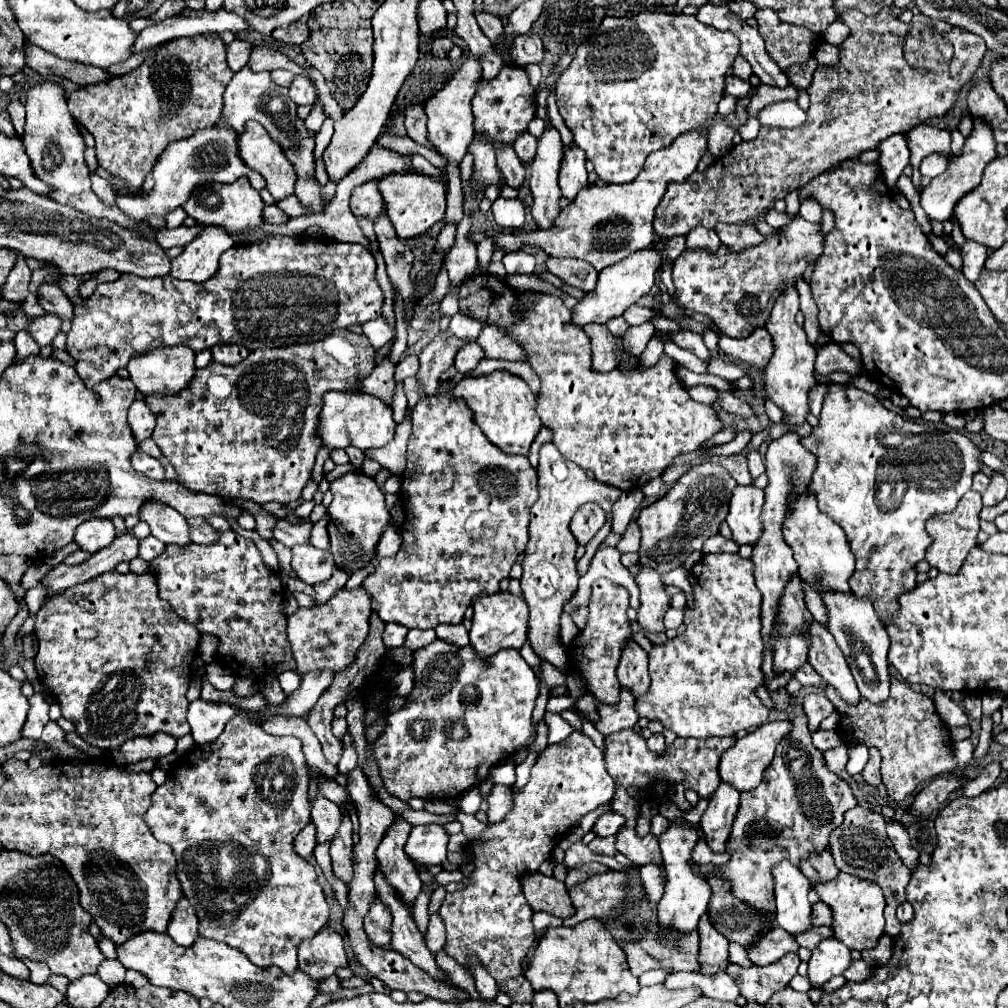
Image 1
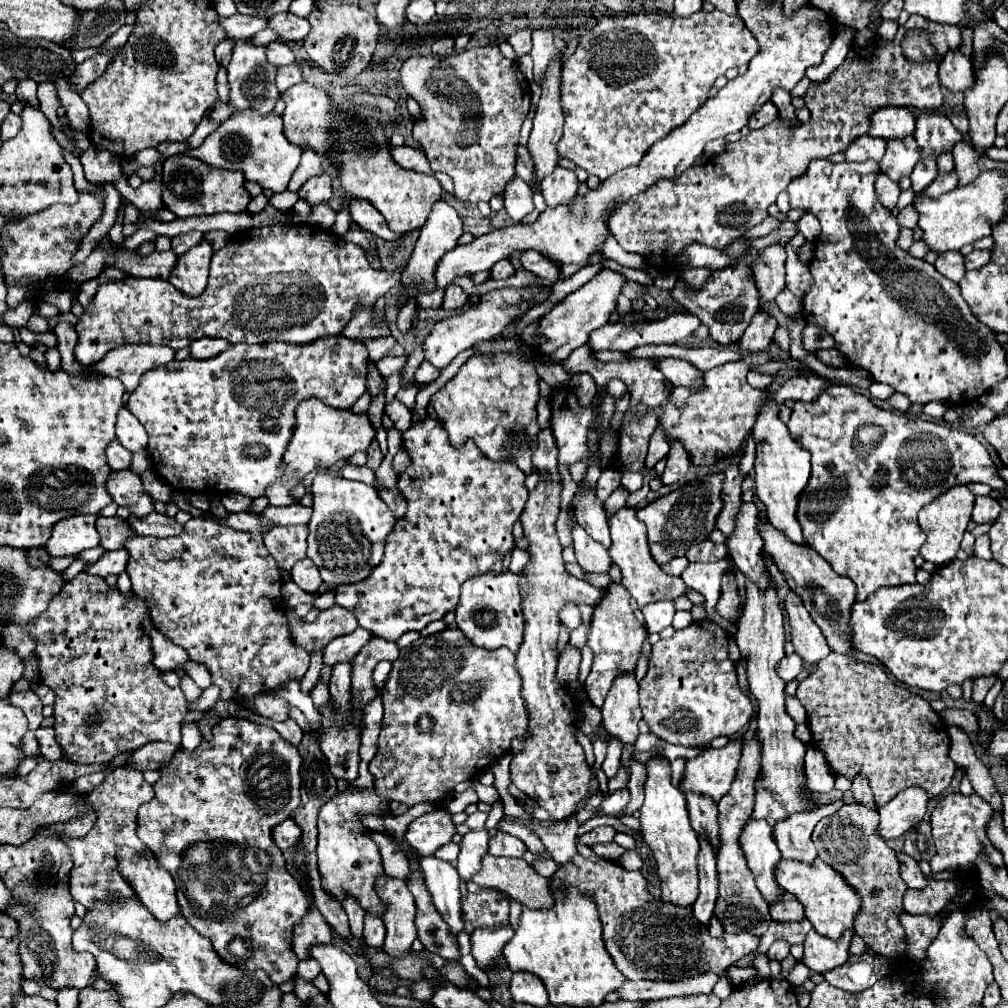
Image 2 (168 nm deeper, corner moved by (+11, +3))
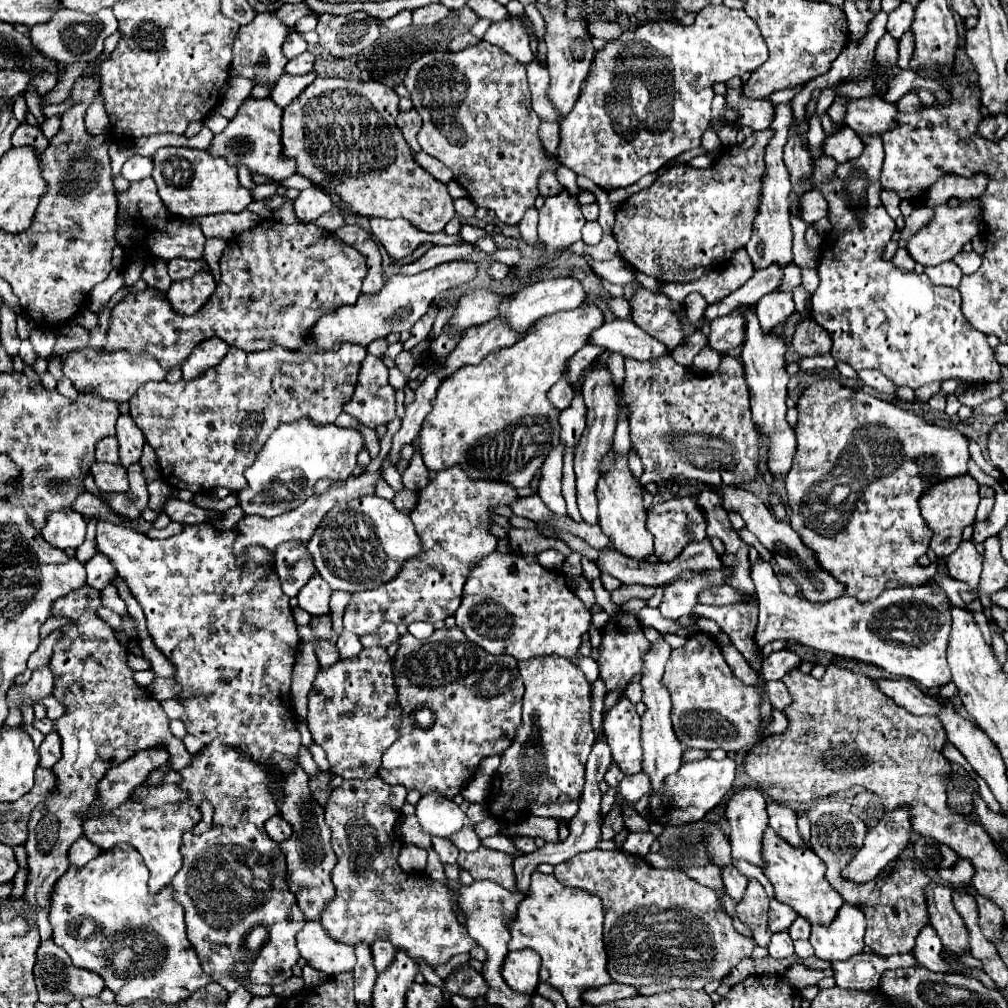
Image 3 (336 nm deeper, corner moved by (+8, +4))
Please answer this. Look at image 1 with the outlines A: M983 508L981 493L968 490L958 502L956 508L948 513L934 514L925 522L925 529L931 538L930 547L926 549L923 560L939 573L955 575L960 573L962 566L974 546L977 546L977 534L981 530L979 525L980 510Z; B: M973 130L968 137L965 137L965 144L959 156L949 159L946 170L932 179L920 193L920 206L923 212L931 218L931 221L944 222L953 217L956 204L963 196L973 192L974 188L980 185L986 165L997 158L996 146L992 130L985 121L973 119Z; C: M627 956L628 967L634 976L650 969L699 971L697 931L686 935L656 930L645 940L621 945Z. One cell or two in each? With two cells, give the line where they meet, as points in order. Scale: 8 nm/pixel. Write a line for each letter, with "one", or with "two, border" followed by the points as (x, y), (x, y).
A: one
B: one
C: one

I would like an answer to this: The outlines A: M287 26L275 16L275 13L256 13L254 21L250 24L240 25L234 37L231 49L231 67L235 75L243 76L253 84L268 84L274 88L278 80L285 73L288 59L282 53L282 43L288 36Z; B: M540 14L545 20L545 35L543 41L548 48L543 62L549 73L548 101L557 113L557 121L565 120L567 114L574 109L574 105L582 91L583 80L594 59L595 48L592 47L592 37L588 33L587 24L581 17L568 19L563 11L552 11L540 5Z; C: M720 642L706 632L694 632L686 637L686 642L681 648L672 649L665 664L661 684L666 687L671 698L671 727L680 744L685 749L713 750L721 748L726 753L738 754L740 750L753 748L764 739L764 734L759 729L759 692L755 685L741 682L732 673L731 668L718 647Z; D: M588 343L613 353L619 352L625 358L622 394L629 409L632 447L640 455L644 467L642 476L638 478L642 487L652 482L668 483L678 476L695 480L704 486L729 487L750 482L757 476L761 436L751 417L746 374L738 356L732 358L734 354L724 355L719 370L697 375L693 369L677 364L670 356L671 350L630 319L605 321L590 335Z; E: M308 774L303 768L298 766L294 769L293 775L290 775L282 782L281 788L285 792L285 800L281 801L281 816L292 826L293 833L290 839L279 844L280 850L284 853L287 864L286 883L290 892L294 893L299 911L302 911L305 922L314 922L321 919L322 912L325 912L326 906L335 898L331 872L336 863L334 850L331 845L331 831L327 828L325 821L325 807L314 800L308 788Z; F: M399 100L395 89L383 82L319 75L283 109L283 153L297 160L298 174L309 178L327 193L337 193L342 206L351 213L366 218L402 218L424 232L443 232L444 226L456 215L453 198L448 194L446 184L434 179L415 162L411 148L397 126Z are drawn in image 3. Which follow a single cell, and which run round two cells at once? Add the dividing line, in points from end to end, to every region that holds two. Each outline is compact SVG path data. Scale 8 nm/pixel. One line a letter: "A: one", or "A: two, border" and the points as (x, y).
A: one
B: one
C: one
D: two, border (669, 355), (645, 361), (630, 357), (625, 358)
E: one
F: one

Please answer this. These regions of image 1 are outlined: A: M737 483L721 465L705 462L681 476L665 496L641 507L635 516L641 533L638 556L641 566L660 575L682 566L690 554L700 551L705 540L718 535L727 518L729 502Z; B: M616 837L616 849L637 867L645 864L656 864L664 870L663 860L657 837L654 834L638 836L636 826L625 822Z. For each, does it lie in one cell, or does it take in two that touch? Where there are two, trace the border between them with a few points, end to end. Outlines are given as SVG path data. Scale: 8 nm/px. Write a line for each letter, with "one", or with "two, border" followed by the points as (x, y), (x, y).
A: one
B: one

